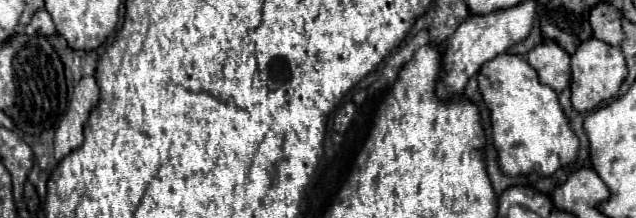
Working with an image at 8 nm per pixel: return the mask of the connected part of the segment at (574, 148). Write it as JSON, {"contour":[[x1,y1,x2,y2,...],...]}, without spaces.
{"contour":[[500,53,482,65,478,89,490,109,492,143,498,151,498,167,504,175,538,173,548,177,576,159,580,143,560,109,558,95,538,81,538,73,528,61,518,55]]}

